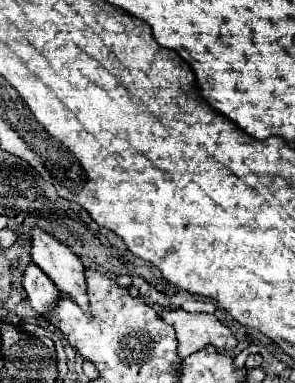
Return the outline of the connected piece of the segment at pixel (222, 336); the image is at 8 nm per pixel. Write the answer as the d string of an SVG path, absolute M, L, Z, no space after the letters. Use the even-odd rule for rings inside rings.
M182 308L174 312L162 312L164 322L174 326L178 336L178 358L180 364L188 354L214 344L218 350L232 350L238 340L234 334L212 314L190 314Z

